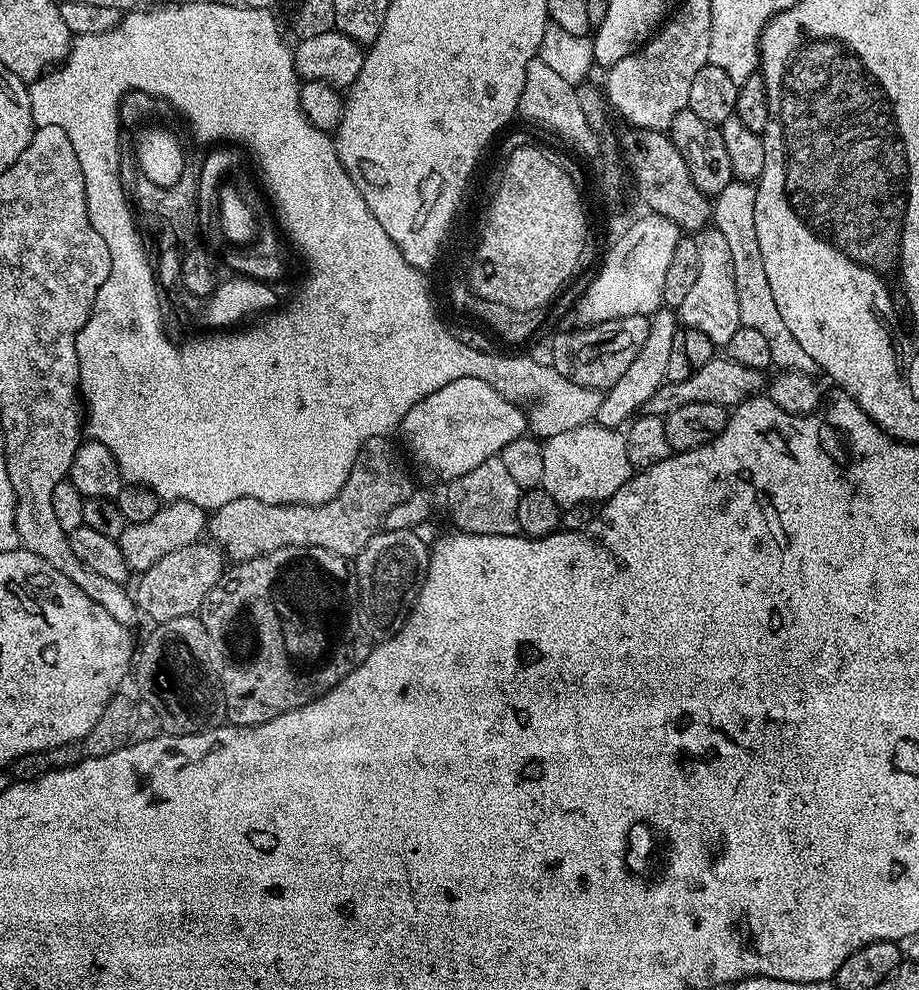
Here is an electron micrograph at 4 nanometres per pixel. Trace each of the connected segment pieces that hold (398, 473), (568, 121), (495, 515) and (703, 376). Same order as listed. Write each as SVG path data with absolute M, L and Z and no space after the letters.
M375 436L362 445L354 458L342 490L338 490L334 498L321 504L271 504L258 502L258 498L234 498L234 502L226 502L226 506L215 509L207 517L207 535L232 562L258 558L262 554L270 554L270 550L282 550L282 546L322 546L322 550L355 558L366 546L366 542L370 542L370 538L374 538L376 533L383 529L386 513L394 506L398 506L398 502L406 502L406 498L410 498L414 491L412 476L408 473L409 465L401 449L396 449L390 441L388 436Z
M538 58L532 60L530 66L526 66L526 86L522 90L518 116L519 119L541 124L542 127L557 132L573 148L568 147L573 153L581 152L584 156L599 157L598 141L582 114L575 87L570 82L565 82L556 71L546 66L546 62Z
M499 456L486 458L479 466L474 466L470 474L451 481L448 488L448 508L452 511L452 520L457 529L474 534L494 534L495 536L519 536L518 498L522 489L513 476L506 471L506 466Z
M717 355L706 366L698 366L694 374L690 374L681 380L668 380L645 402L643 411L650 416L668 416L678 406L690 406L690 402L714 402L726 409L733 409L737 404L748 400L751 396L759 396L765 391L766 376L758 368L742 366L742 362L729 360L727 355Z

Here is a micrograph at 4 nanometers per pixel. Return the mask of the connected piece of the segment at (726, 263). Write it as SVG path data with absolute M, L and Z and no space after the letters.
M709 226L699 233L698 278L694 286L686 293L686 299L678 310L678 320L685 328L702 330L714 346L727 346L734 330L742 325L738 314L738 286L734 286L734 261L730 254L730 245L715 226Z

